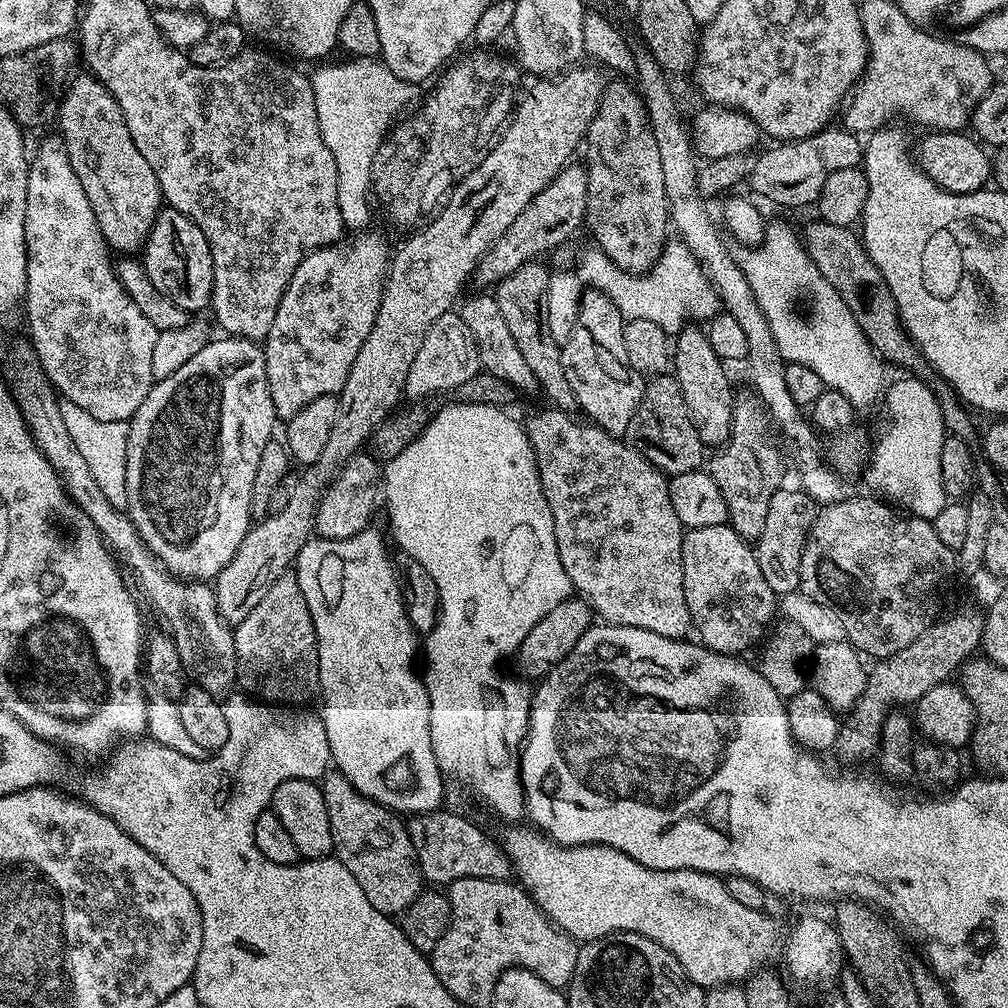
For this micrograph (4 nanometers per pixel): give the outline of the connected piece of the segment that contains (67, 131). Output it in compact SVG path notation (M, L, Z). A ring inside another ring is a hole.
M91 74L80 75L73 75L70 83L63 89L65 92L62 92L62 99L58 104L58 136L70 158L70 166L74 166L74 174L78 174L82 182L82 190L86 190L86 198L90 198L90 210L94 210L94 218L109 249L113 253L120 252L116 254L136 254L148 240L156 215L162 207L158 178L154 170L150 170L150 162L142 158L142 150L134 146L134 138L130 138L130 126L126 126L126 118L122 114L122 106L114 102L101 80Z

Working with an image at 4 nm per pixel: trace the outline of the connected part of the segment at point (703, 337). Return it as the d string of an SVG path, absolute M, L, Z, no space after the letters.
M685 326L675 340L674 375L678 386L682 386L682 399L686 402L686 410L690 410L690 422L694 422L694 430L698 430L698 438L702 438L705 449L719 450L724 447L732 429L736 400L732 384L728 381L728 368L711 348L708 333L703 327Z

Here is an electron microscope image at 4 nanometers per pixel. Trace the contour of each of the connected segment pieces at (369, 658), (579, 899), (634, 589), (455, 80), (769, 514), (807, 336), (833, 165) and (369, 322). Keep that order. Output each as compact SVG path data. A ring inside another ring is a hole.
M369 526L364 531L354 534L350 538L341 540L321 540L309 538L296 556L294 575L298 586L302 590L302 598L306 598L306 606L310 610L310 618L314 622L316 635L316 649L318 650L318 670L320 671L319 695L324 696L324 712L322 719L326 726L326 738L330 738L332 764L350 781L366 798L378 802L389 812L405 814L409 817L419 816L425 812L435 812L444 800L444 783L446 777L440 771L438 762L434 758L434 746L430 742L430 698L428 687L423 679L412 669L412 659L418 656L418 634L412 629L410 618L406 614L404 605L404 590L401 577L396 575L396 565L393 557L388 557L388 548L384 545L384 536L375 532L375 527Z
M527 827L528 828L512 828L505 834L504 840L502 839L502 847L504 853L508 856L508 861L512 864L515 879L518 881L520 887L532 897L534 903L547 914L548 919L577 942L597 940L603 936L608 936L612 932L633 932L634 934L642 934L646 938L658 942L658 946L670 950L670 954L674 954L674 958L678 958L682 970L686 970L688 977L705 990L718 988L725 984L739 985L741 982L747 981L749 976L761 971L766 965L769 965L766 963L780 950L779 922L776 921L774 917L767 916L766 913L759 912L758 909L751 908L748 904L743 904L743 902L724 885L727 883L725 883L721 877L713 876L710 872L695 872L689 868L683 868L682 870L650 870L650 866L642 866L642 862L634 862L634 858L622 854L622 850L614 850L605 844L579 844L578 846L570 846L567 848L565 844L556 844L551 838L544 835L543 832L537 830L535 827Z
M551 406L544 407L542 412L536 412L529 420L523 421L524 433L528 436L530 446L536 455L536 469L538 478L542 482L542 492L546 494L546 502L550 506L550 514L554 518L554 538L558 542L558 554L562 558L562 566L570 578L575 595L579 599L587 600L593 613L605 624L630 626L638 630L650 630L654 634L662 634L662 638L683 640L693 631L692 615L686 606L686 590L684 589L684 571L682 570L682 542L684 541L685 527L678 522L678 514L674 514L674 505L670 502L668 489L669 477L659 472L648 459L621 437L606 434L596 424L575 420L575 415L562 412Z
M492 50L476 51L480 52L461 55L439 73L436 89L425 98L424 105L409 120L401 119L378 146L378 154L374 154L371 191L375 199L377 196L384 203L385 210L400 228L415 229L421 221L431 217L449 195L454 184L452 176L463 178L470 175L484 161L513 115L518 100L516 83L522 77L521 69L511 59L508 61L504 56L495 56Z
M781 486L774 498L770 498L770 510L766 510L766 526L762 526L762 534L754 541L762 578L766 578L770 590L776 593L777 597L795 592L800 587L802 550L806 546L806 538L818 511L816 501L811 500L799 487L788 487Z
M776 224L767 229L764 238L759 246L753 247L748 256L748 261L743 261L742 267L746 278L750 282L752 296L762 308L762 314L766 314L766 322L770 322L770 334L774 334L774 342L778 344L778 350L782 358L789 364L801 364L807 366L809 370L814 370L818 378L822 378L825 389L843 394L848 398L853 407L857 410L868 408L872 403L881 399L882 393L886 388L884 380L884 368L879 356L870 346L862 326L854 322L854 314L850 314L850 306L842 302L838 290L822 278L818 266L808 257L808 251L804 249L801 237L796 236L788 228ZM805 292L812 296L812 305L808 308L808 317L803 320L796 313L796 299Z
M829 126L810 138L780 142L772 147L776 148L768 148L764 153L760 152L757 155L754 170L748 175L746 184L752 187L762 199L773 200L784 208L804 208L807 204L808 207L815 205L816 199L822 194L822 186L826 186L826 178L830 178L830 174L857 167L862 160L861 137L840 126Z
M364 230L349 244L337 242L327 248L315 248L294 270L282 302L278 302L278 314L270 322L268 335L262 341L264 361L266 362L266 382L270 386L270 398L274 402L277 417L287 418L298 414L302 406L314 398L336 396L342 390L362 342L370 334L376 321L376 311L380 309L380 293L386 279L390 263L388 240L380 232Z

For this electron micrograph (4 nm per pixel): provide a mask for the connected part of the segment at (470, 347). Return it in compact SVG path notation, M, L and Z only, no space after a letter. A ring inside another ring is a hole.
M453 310L442 314L442 318L430 326L426 338L422 338L422 346L418 346L418 354L414 354L414 363L404 383L404 396L416 402L419 396L432 396L435 392L448 394L481 371L476 339L466 322L462 322L459 311Z

